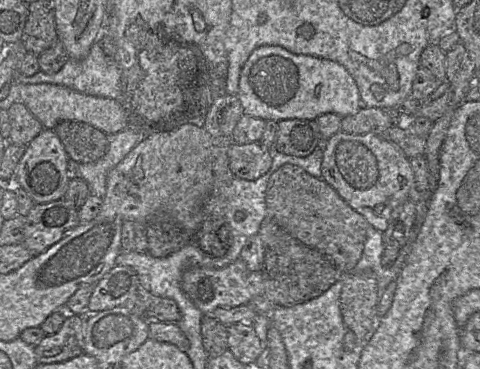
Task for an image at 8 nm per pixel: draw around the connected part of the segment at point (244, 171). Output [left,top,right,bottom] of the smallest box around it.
[228,142,273,180]

